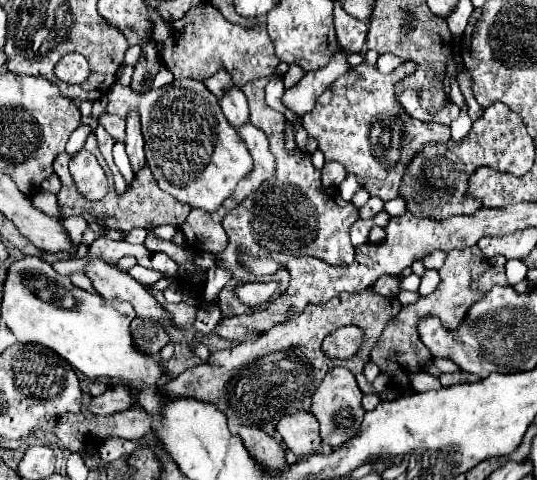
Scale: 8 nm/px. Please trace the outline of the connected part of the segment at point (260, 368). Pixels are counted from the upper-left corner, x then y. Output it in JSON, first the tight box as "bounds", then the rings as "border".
{"bounds":[161,288,401,442],"border":[[[373,288],[355,292],[355,294],[341,294],[333,300],[329,300],[323,306],[307,306],[303,314],[299,314],[293,320],[287,320],[279,326],[273,326],[269,332],[253,338],[253,340],[245,340],[233,348],[227,350],[219,350],[213,352],[207,364],[199,364],[195,368],[185,370],[183,374],[179,374],[177,378],[173,378],[171,382],[161,386],[161,392],[165,398],[193,398],[199,402],[207,402],[217,406],[229,420],[229,430],[233,430],[233,434],[239,432],[241,426],[257,426],[257,430],[269,434],[271,438],[275,438],[277,442],[281,442],[281,436],[277,436],[275,426],[277,422],[285,416],[285,414],[295,414],[297,410],[307,410],[311,412],[311,398],[313,398],[313,390],[317,390],[317,386],[321,384],[321,378],[325,378],[327,370],[333,368],[333,360],[327,358],[321,350],[321,342],[323,338],[337,330],[339,326],[345,324],[357,324],[365,328],[365,346],[361,346],[361,350],[357,352],[355,358],[345,360],[345,362],[337,362],[339,366],[349,368],[353,374],[363,374],[363,366],[369,360],[369,350],[375,344],[375,340],[381,336],[385,324],[401,310],[401,304],[397,298],[385,298],[381,294],[377,294]]]}

